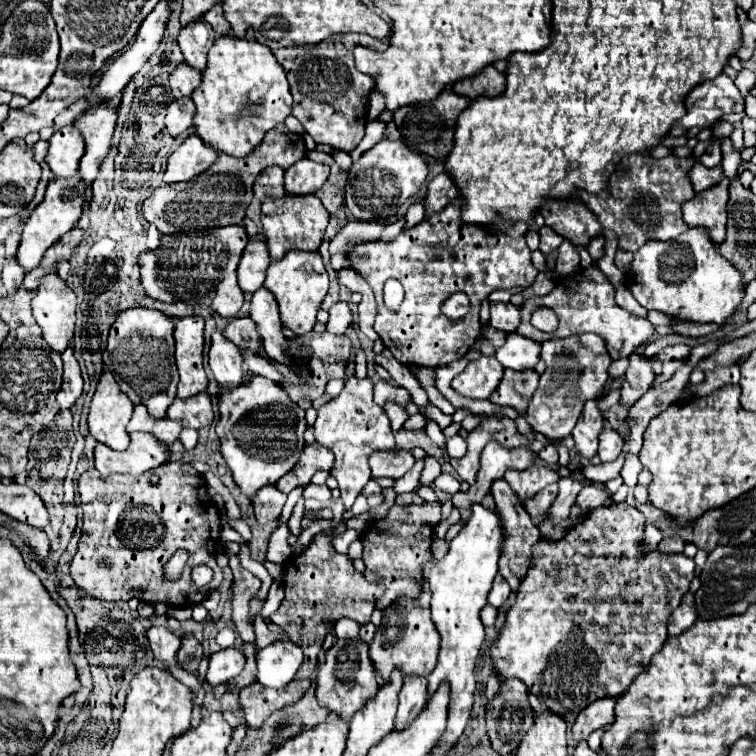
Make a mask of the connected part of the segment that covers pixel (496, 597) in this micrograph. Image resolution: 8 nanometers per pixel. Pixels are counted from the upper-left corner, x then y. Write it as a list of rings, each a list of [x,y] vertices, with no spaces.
[[[497,574],[497,576],[495,576],[495,584],[493,584],[491,592],[489,592],[489,604],[495,606],[495,608],[501,608],[503,602],[509,598],[509,594],[511,594],[509,584]]]

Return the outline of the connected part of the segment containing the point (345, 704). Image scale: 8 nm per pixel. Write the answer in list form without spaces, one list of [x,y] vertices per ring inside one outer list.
[[[339,638],[325,652],[325,662],[317,670],[317,700],[321,706],[339,714],[343,720],[351,720],[351,716],[365,704],[367,698],[375,696],[379,690],[379,682],[375,676],[375,668],[371,668],[371,658],[367,656],[369,644],[361,638],[345,640]]]

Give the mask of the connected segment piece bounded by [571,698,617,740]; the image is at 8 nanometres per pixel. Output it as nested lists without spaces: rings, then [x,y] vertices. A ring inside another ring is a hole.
[[[607,698],[607,700],[595,700],[595,704],[589,704],[587,708],[583,708],[583,712],[579,712],[571,728],[573,736],[577,740],[585,740],[593,730],[609,726],[615,718],[615,704],[617,700]]]

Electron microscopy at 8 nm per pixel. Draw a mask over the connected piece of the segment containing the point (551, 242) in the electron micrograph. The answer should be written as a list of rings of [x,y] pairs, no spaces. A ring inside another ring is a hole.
[[[543,226],[543,228],[539,230],[539,236],[541,236],[541,246],[539,246],[539,250],[541,250],[543,254],[549,254],[551,250],[559,248],[559,244],[563,242],[563,236],[555,234],[555,230],[549,228],[549,226]]]

